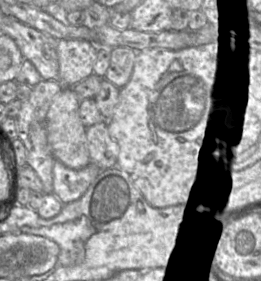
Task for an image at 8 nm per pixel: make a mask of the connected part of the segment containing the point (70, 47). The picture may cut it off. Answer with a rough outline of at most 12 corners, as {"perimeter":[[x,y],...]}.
{"perimeter":[[62,39],[59,80],[73,87],[93,74],[98,46]]}

